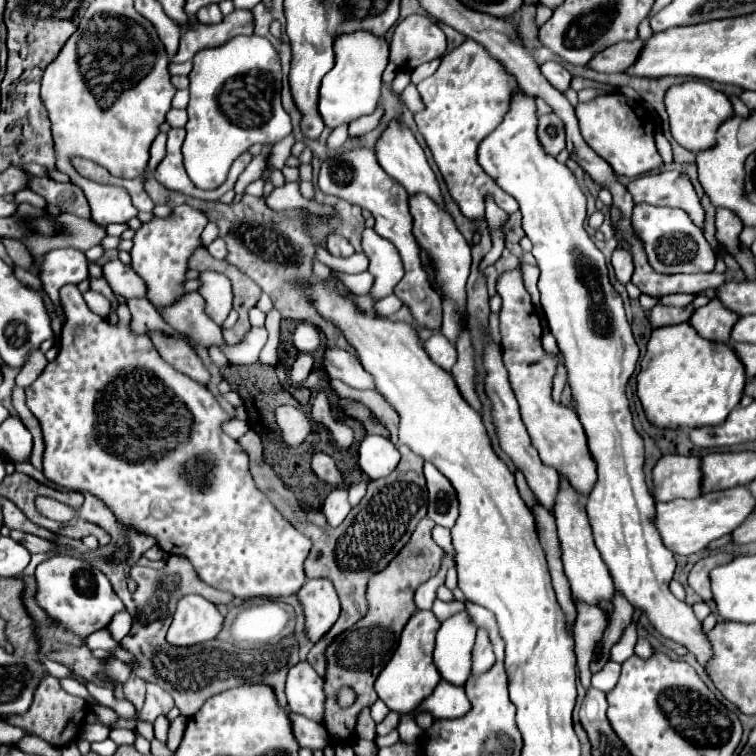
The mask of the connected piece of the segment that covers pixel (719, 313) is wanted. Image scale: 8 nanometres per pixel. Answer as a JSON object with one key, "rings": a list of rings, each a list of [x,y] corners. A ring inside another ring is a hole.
{"rings":[[[711,300],[707,306],[693,312],[689,318],[689,324],[697,330],[701,338],[707,338],[711,342],[729,342],[729,332],[739,316],[731,310],[727,310],[719,300]]]}

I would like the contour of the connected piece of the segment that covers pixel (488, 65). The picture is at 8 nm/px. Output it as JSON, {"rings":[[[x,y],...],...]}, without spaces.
{"rings":[[[465,40],[459,48],[447,52],[441,58],[437,72],[417,86],[425,102],[425,110],[415,114],[417,130],[431,148],[449,194],[471,220],[485,216],[483,198],[487,194],[495,198],[499,208],[509,210],[509,214],[519,210],[517,200],[503,192],[477,162],[479,142],[501,124],[509,110],[513,98],[511,94],[517,92],[515,88],[519,88],[515,76],[509,74],[503,64],[499,64],[499,60],[495,60],[495,56],[491,56],[487,48],[475,40]]]}

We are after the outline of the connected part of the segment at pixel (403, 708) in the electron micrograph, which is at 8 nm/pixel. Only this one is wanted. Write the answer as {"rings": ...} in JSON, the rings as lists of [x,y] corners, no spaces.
{"rings":[[[417,610],[405,624],[391,660],[381,670],[381,674],[374,684],[378,698],[387,704],[389,710],[395,710],[399,714],[407,714],[407,712],[415,710],[421,704],[421,700],[427,698],[433,692],[433,688],[439,684],[441,674],[433,662],[435,634],[437,634],[439,626],[441,626],[441,622],[437,620],[437,616],[431,610]]]}

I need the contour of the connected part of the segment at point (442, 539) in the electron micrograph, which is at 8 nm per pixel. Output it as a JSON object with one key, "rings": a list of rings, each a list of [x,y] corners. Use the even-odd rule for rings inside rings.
{"rings":[[[435,526],[433,528],[433,540],[441,546],[441,548],[449,552],[453,558],[455,557],[455,550],[451,546],[451,536],[449,536],[449,530],[443,528],[443,526]]]}

